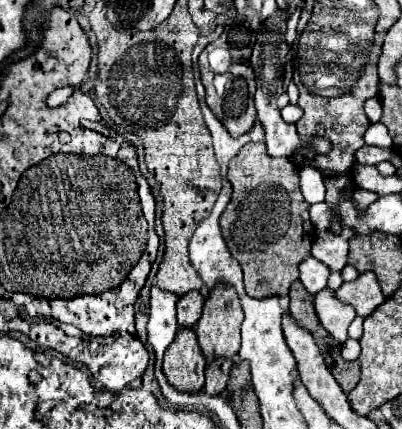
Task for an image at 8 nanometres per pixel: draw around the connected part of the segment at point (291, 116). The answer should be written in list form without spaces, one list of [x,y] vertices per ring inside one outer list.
[[[287,104],[285,108],[281,108],[281,118],[283,118],[285,122],[291,122],[291,124],[295,124],[295,122],[297,122],[301,116],[303,116],[303,110],[301,110],[299,106]]]

